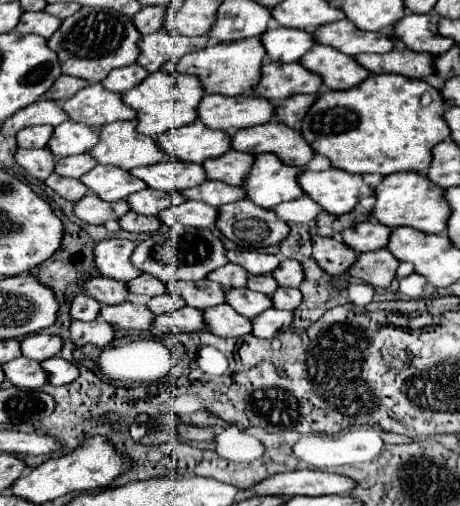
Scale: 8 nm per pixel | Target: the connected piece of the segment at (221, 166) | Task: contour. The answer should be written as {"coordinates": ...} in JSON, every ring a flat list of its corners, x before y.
{"coordinates":[[228,150,220,158,210,158,202,162,202,168,206,172,206,180,220,180,232,186,242,186,246,174,250,172,252,162,254,162,254,156]]}

